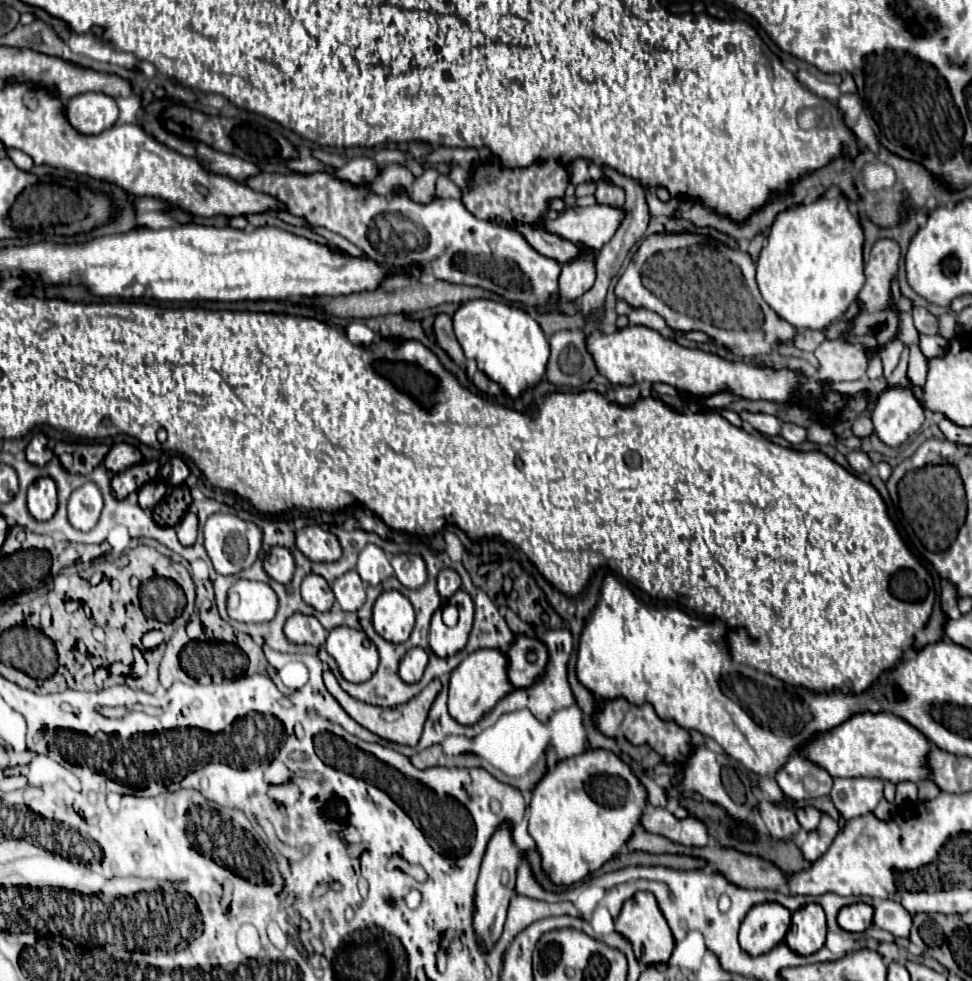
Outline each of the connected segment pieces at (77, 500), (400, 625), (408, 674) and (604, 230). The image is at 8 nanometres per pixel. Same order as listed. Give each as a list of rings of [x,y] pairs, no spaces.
[[[84,483],[68,499],[68,521],[78,531],[90,531],[100,517],[102,495],[94,483]]]
[[[384,591],[374,603],[374,629],[390,643],[404,643],[414,627],[414,609],[398,591]]]
[[[412,647],[404,655],[398,673],[400,673],[402,681],[406,681],[406,683],[418,683],[422,679],[422,675],[424,675],[426,665],[428,665],[428,653],[422,647]]]
[[[594,203],[590,207],[566,209],[556,221],[544,219],[542,227],[550,229],[550,233],[558,233],[574,245],[584,243],[598,251],[614,237],[624,217],[626,211],[622,207]]]

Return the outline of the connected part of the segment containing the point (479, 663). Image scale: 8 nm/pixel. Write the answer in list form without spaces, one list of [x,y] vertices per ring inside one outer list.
[[[478,649],[470,653],[450,675],[450,691],[448,691],[448,713],[460,725],[476,725],[488,711],[496,707],[496,703],[506,697],[514,687],[508,679],[508,661],[506,655],[498,649]]]

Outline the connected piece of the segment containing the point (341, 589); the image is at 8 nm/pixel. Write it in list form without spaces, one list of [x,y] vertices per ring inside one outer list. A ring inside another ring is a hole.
[[[348,571],[338,577],[332,585],[332,591],[344,611],[358,611],[366,601],[366,587],[362,585],[362,579],[356,571]]]

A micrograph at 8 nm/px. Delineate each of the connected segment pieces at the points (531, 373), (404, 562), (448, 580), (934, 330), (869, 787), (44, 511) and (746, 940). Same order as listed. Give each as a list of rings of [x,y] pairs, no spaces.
[[[474,299],[456,309],[452,323],[464,355],[468,359],[476,359],[478,369],[492,381],[500,383],[512,399],[516,399],[528,385],[542,381],[550,349],[540,325],[524,309],[492,299]]]
[[[396,555],[392,567],[406,589],[420,589],[426,583],[426,565],[420,555]]]
[[[442,569],[440,571],[440,575],[438,575],[438,593],[444,601],[450,599],[460,587],[462,587],[462,583],[460,583],[460,577],[454,569]]]
[[[914,307],[912,318],[916,329],[922,335],[938,335],[938,317],[932,315],[928,309],[924,307]]]
[[[868,777],[834,779],[830,797],[844,819],[852,819],[876,809],[876,805],[884,797],[884,781]]]
[[[40,477],[28,489],[28,511],[36,521],[48,521],[56,513],[56,485],[50,477]]]
[[[758,903],[754,905],[740,925],[740,945],[750,955],[762,955],[774,945],[782,943],[792,913],[780,903]]]

